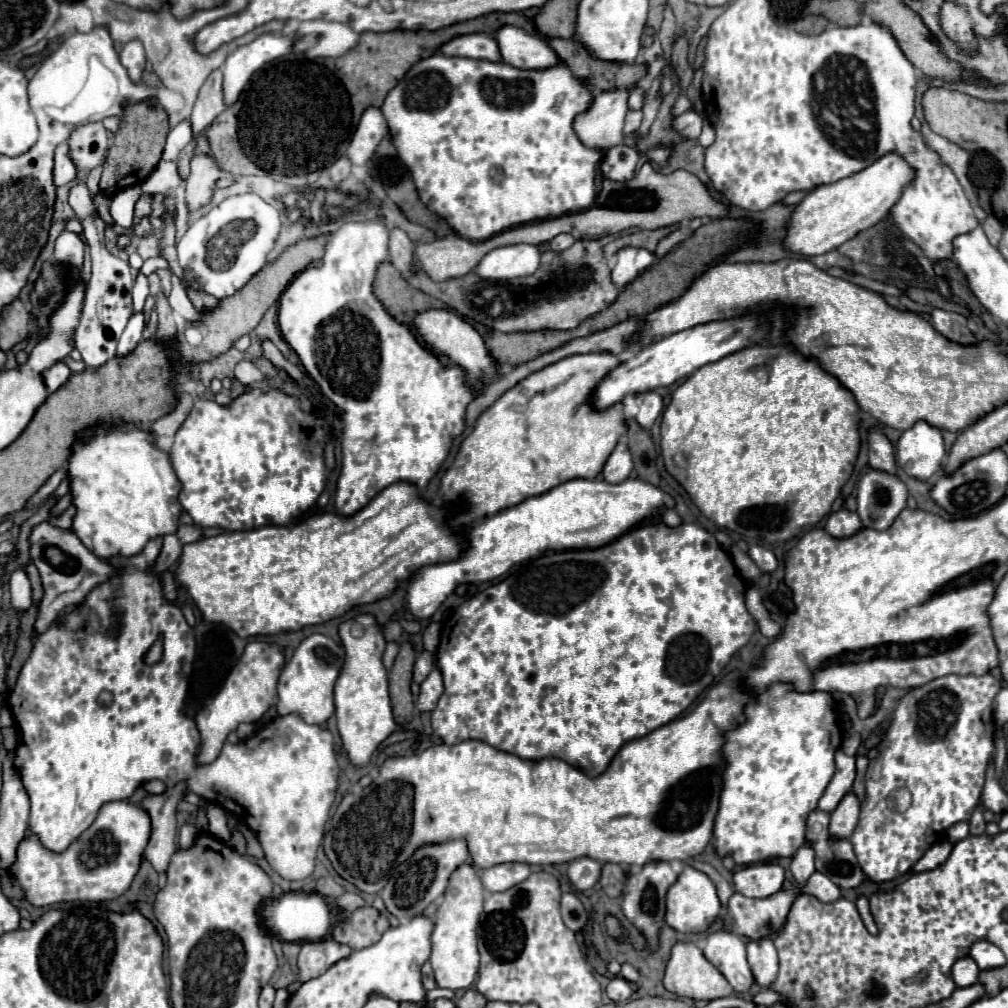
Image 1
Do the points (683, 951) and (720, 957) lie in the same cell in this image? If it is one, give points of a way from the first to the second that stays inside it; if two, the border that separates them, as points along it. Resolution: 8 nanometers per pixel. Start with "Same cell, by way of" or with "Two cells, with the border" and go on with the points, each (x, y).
Two cells, with the border (702, 944), (704, 956), (718, 968), (736, 994)

